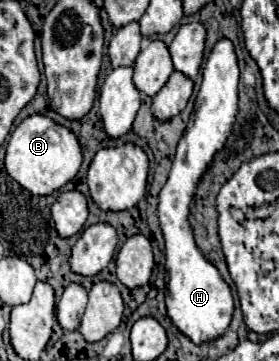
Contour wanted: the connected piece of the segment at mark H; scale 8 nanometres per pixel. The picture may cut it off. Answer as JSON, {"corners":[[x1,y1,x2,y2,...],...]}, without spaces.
{"corners":[[220,39,214,45,202,75,204,79,194,101,194,113,178,143,168,181,158,195,158,219,166,241,166,307,172,323,194,343,204,343,220,337,228,329,234,311,232,291,228,283,196,247,192,225,188,221,196,187,210,167,214,155,224,147,238,115,238,63,234,47,228,39]]}

